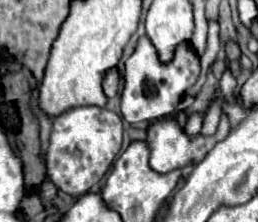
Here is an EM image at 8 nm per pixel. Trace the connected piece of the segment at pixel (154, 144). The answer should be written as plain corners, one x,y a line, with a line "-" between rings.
221,114
221,122
219,128
215,132
215,136
187,136
185,130
175,122
175,120
165,120
165,122
155,122
153,126
147,128
147,146
151,150
151,158
149,158
149,166
159,172
159,174
167,174
171,170
179,170
185,168
185,164
197,164
201,162
201,158
205,158
205,154
217,144
221,142
227,134
231,132
231,124
227,114

